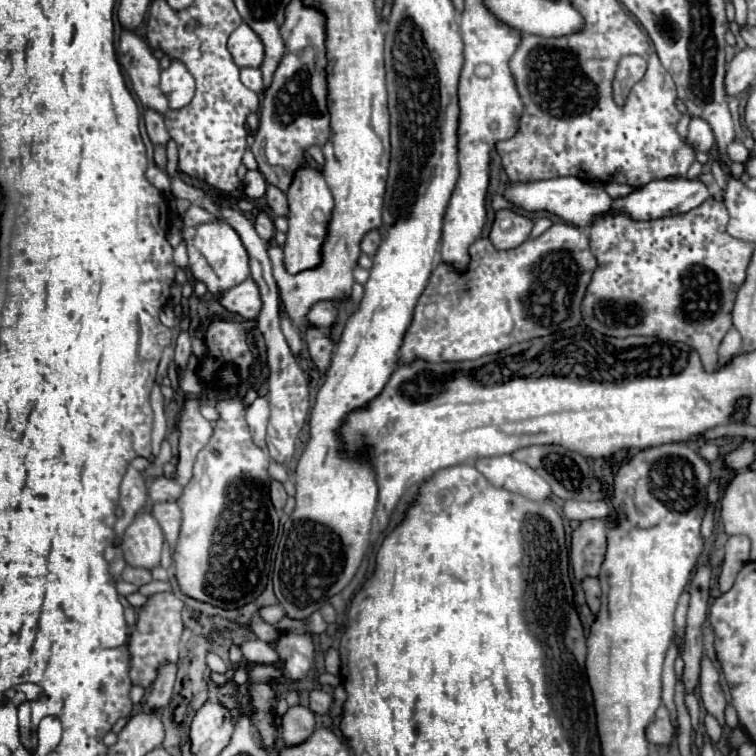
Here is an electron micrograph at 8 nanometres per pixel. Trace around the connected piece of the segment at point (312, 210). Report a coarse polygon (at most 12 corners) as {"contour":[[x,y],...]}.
{"contour":[[295,171],[289,231],[289,273],[317,267],[333,197],[323,173]]}

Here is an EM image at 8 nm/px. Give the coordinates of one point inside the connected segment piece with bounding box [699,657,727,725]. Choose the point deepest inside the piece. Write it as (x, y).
(709, 689)

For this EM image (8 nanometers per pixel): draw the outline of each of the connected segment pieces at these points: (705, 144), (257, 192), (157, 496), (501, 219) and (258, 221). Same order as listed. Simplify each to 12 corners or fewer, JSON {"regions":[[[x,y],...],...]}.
{"regions":[[[691,119],[687,143],[695,151],[713,147],[715,137],[707,121]],[[247,171],[243,185],[249,199],[265,195],[267,183],[259,171]],[[157,477],[149,483],[153,503],[177,501],[183,487],[175,479]],[[509,209],[497,211],[489,231],[507,251],[529,237],[533,223]],[[267,211],[255,217],[255,231],[263,241],[273,239],[275,227]]]}

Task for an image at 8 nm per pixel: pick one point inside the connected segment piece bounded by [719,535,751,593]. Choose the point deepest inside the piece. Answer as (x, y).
(737, 548)

